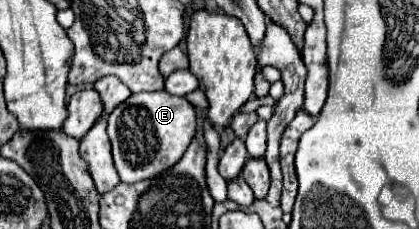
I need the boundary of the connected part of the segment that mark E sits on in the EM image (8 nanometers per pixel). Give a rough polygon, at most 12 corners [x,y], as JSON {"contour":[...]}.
{"contour":[[141,91],[107,115],[123,183],[173,167],[195,107]]}

